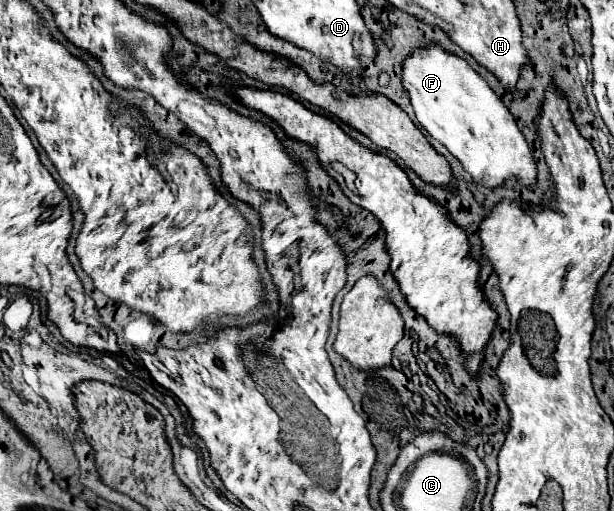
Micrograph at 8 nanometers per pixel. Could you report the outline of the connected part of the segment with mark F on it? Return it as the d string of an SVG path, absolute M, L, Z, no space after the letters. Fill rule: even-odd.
M439 45L417 49L405 59L403 85L421 127L459 159L473 181L491 189L507 181L517 181L523 187L537 183L533 153L513 115L467 61L447 53Z

